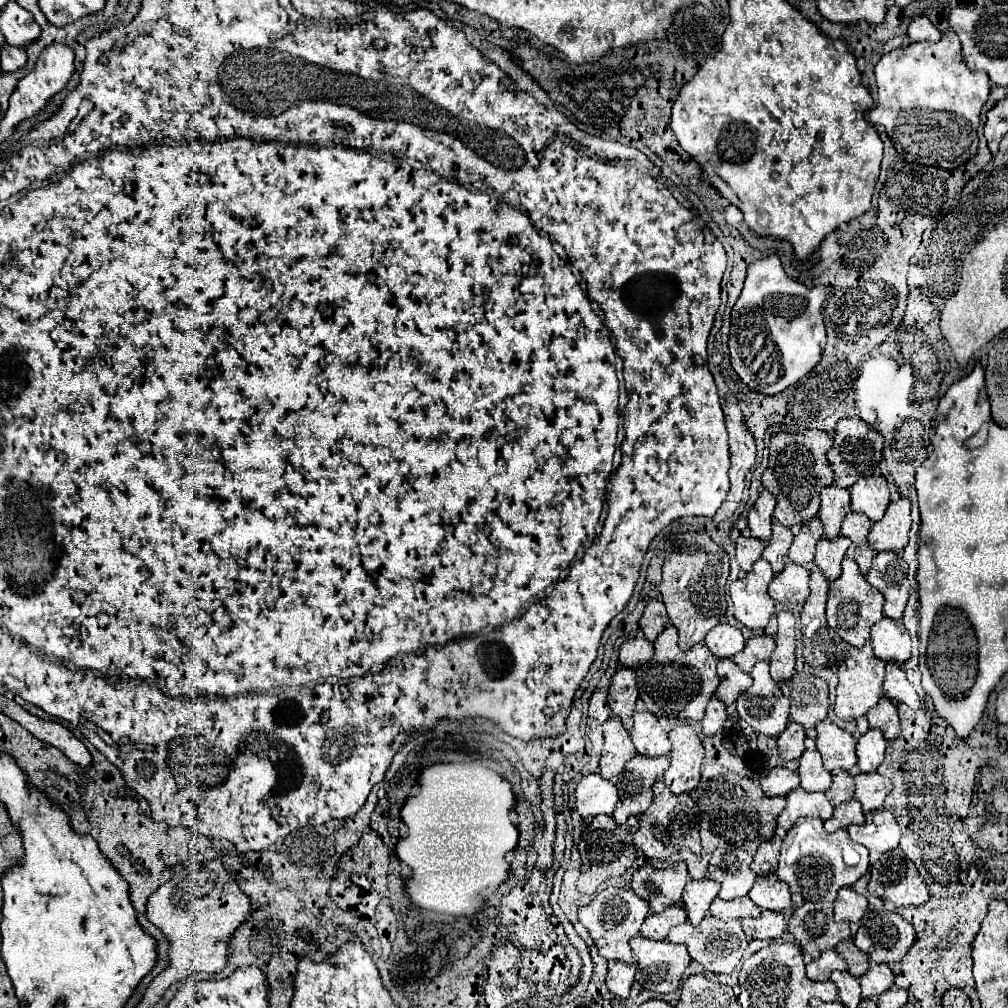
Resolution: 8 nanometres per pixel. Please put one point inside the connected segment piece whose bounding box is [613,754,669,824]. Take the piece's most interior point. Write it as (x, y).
(634, 784)

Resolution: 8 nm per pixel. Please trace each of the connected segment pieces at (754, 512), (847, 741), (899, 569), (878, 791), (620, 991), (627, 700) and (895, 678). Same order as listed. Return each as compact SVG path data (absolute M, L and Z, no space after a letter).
M763 490L757 498L757 502L753 504L753 508L749 510L749 528L751 528L751 536L767 540L771 536L771 518L773 518L773 508L775 508L777 500L775 494Z
M833 722L817 724L817 750L821 752L823 766L829 772L835 768L851 770L857 766L855 744L857 738L849 730L843 730Z
M879 552L873 558L871 570L865 576L885 596L885 616L899 620L909 598L907 564L897 552Z
M859 772L855 776L855 800L859 800L863 804L865 814L881 808L885 796L891 792L891 788L893 788L891 782L885 780L883 776L879 776L877 772L873 772L873 774Z
M611 962L609 964L609 972L607 972L607 988L621 996L627 998L631 984L633 984L633 976L635 976L635 964L625 964L625 962Z
M621 668L611 678L609 698L607 698L611 710L615 716L621 718L625 730L633 726L633 710L637 702L637 682L635 682L635 670Z
M895 662L887 664L887 674L885 674L885 682L883 682L883 694L893 698L893 702L903 702L903 704L907 704L911 708L921 706L915 688L907 680L903 668L899 664L895 664Z

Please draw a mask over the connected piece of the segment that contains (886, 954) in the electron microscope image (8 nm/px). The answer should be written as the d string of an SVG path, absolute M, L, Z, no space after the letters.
M869 910L853 936L873 964L899 962L915 940L915 930L903 916L887 910Z

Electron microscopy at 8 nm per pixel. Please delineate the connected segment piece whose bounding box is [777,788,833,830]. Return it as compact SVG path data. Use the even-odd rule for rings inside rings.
M797 788L797 790L787 794L787 806L779 814L777 822L779 822L779 826L783 830L789 830L795 824L797 818L815 816L815 818L827 820L827 818L831 818L831 814L833 814L833 806L825 798L825 794L821 794L821 792L807 792L803 788Z

